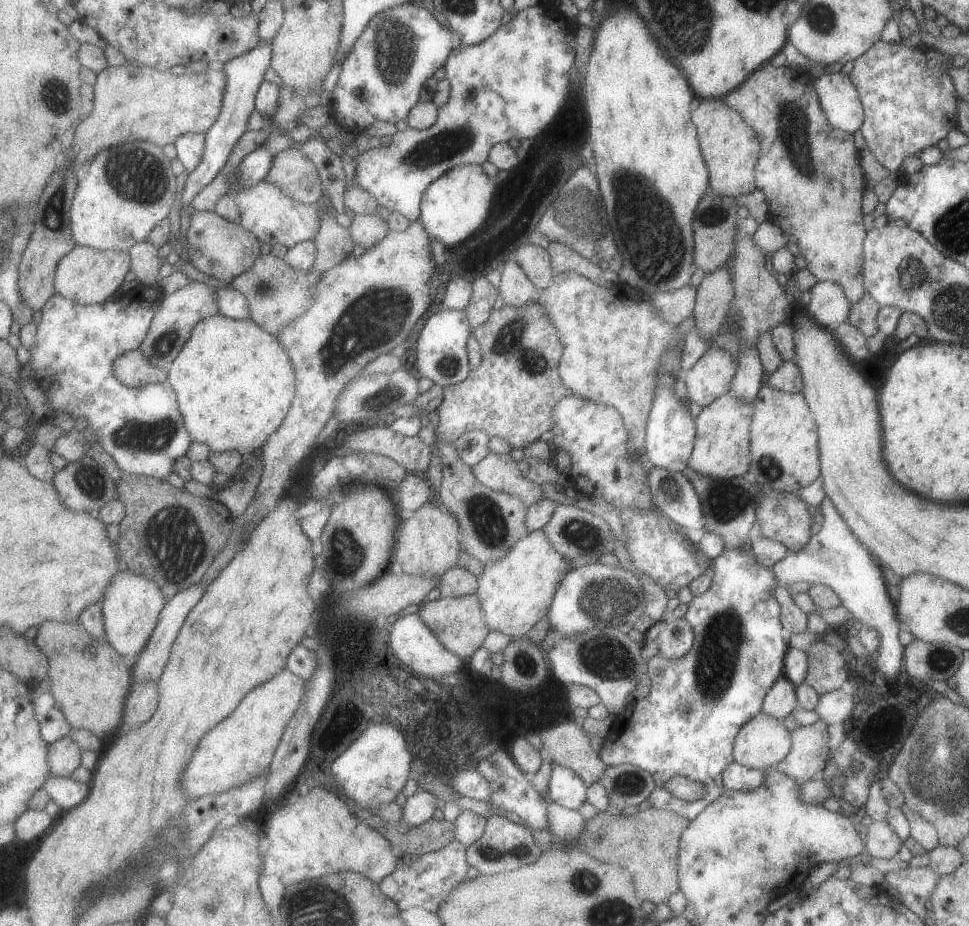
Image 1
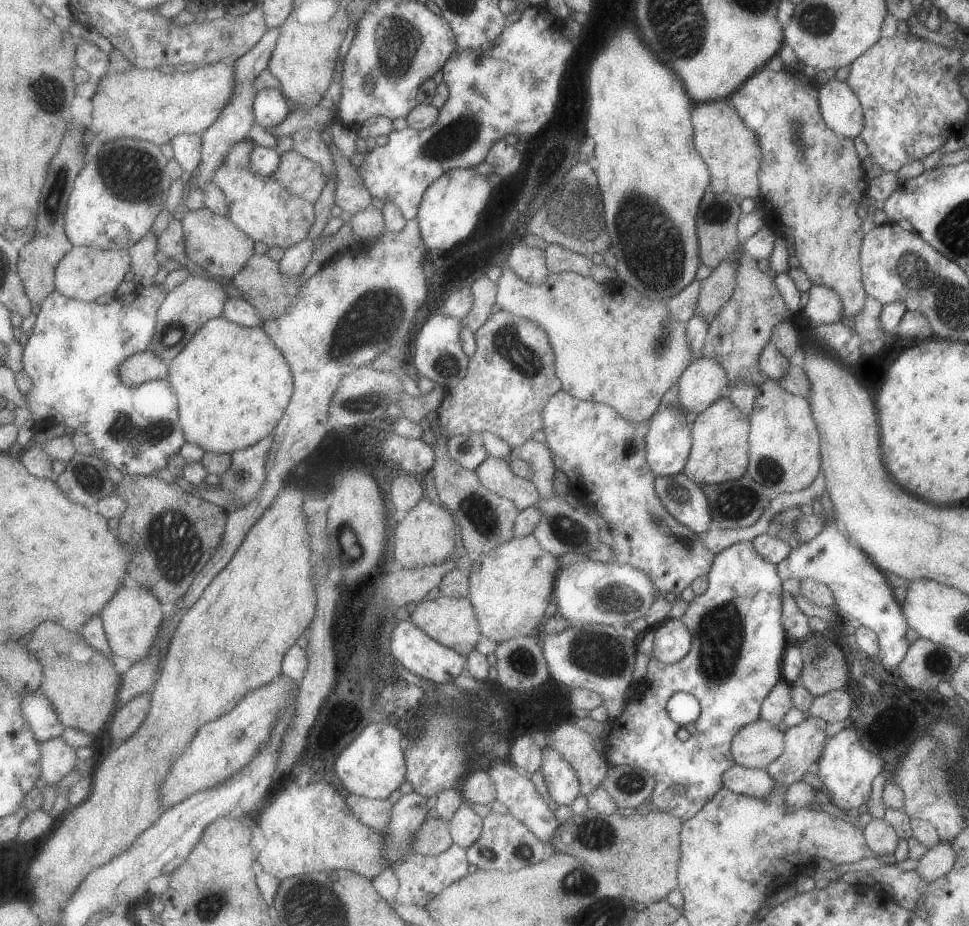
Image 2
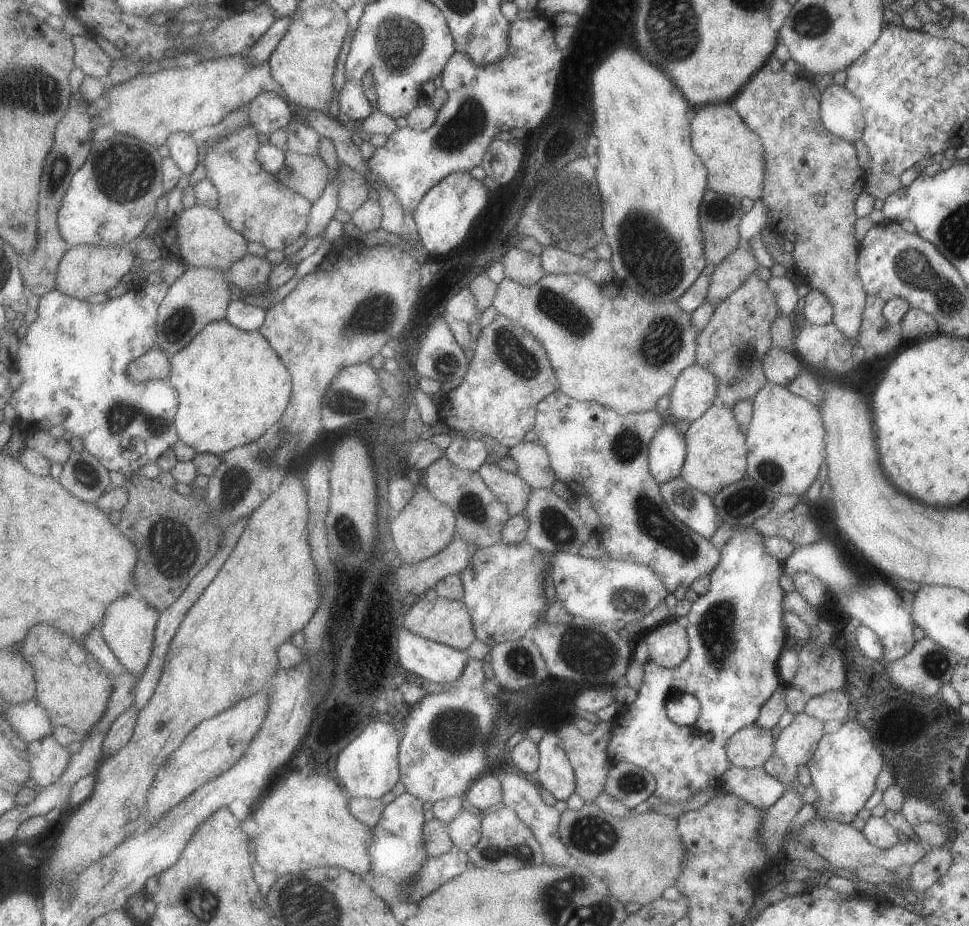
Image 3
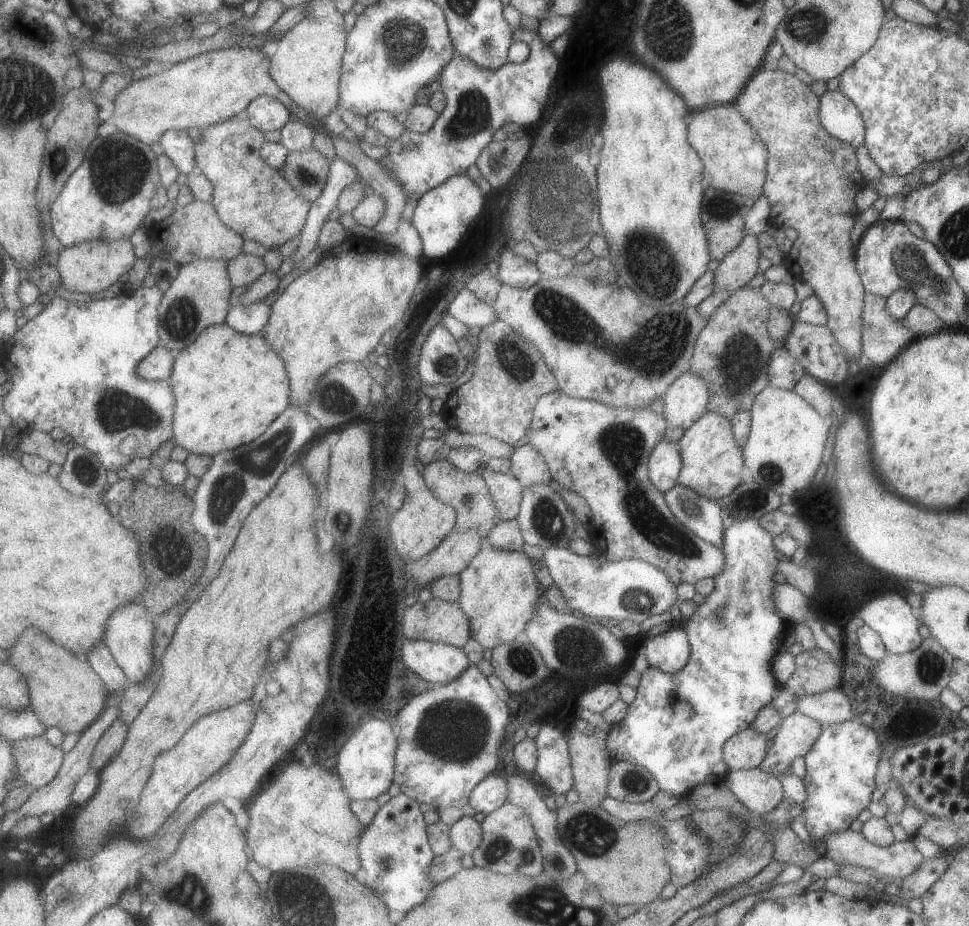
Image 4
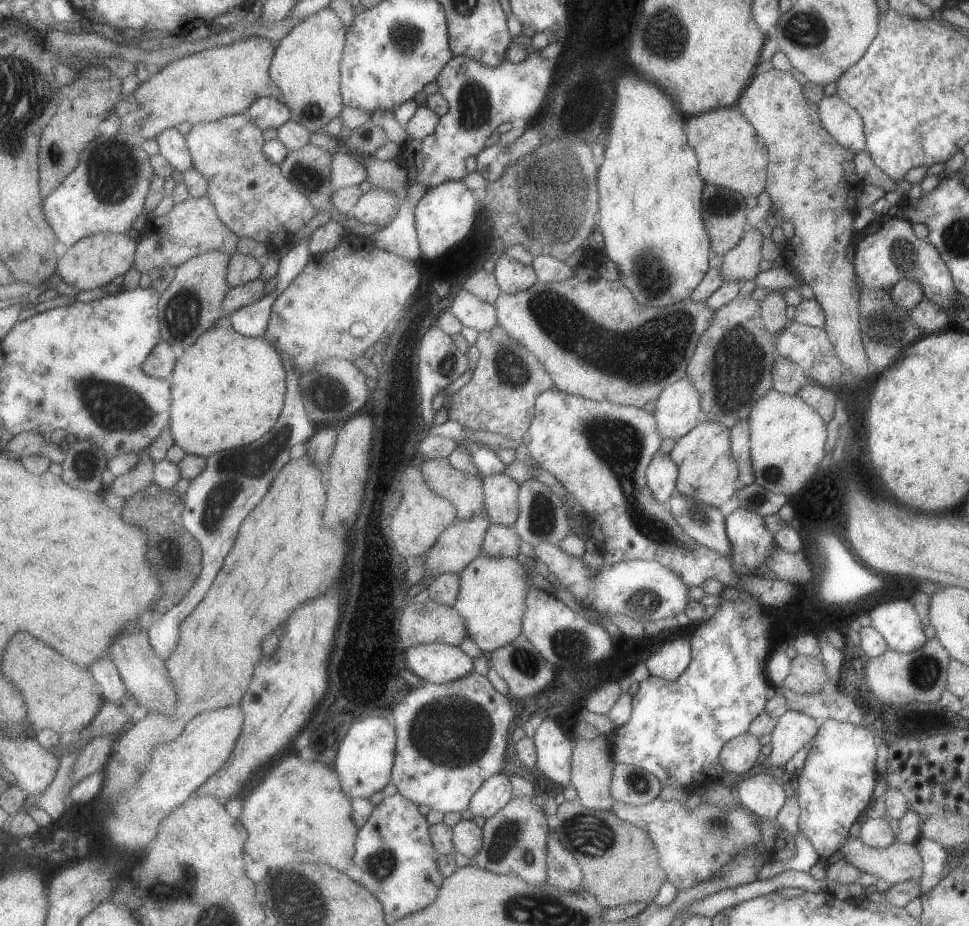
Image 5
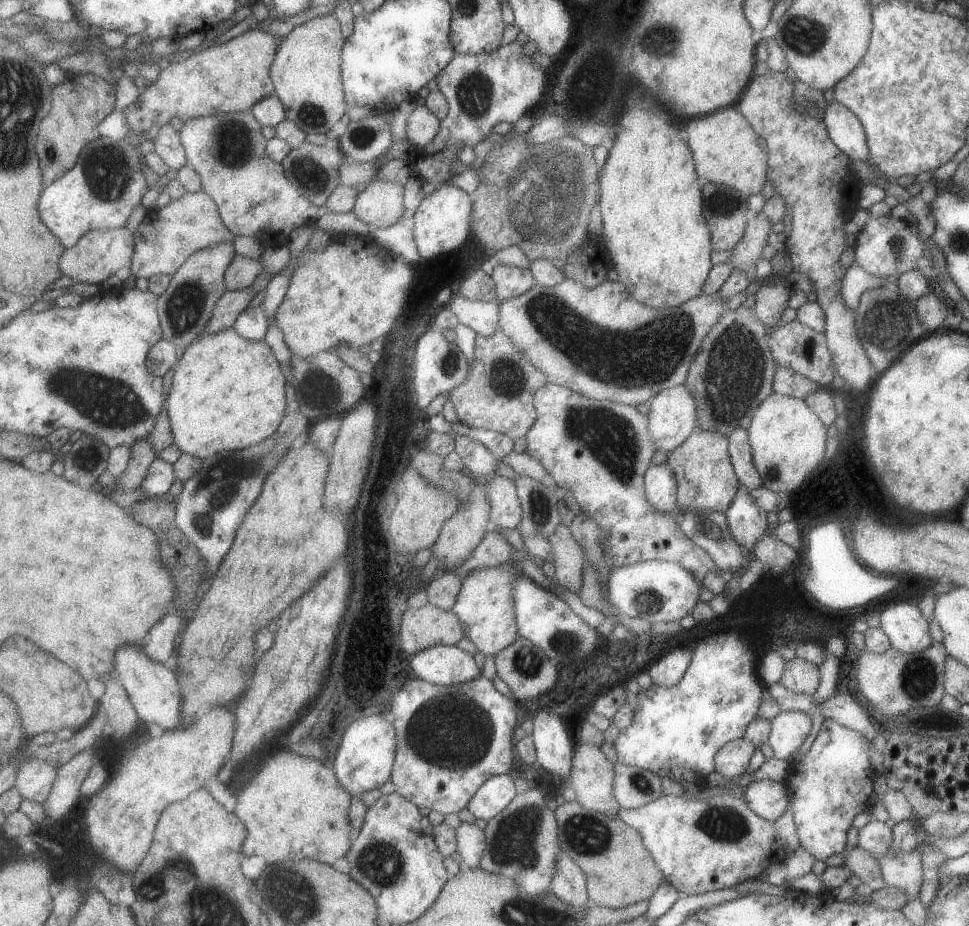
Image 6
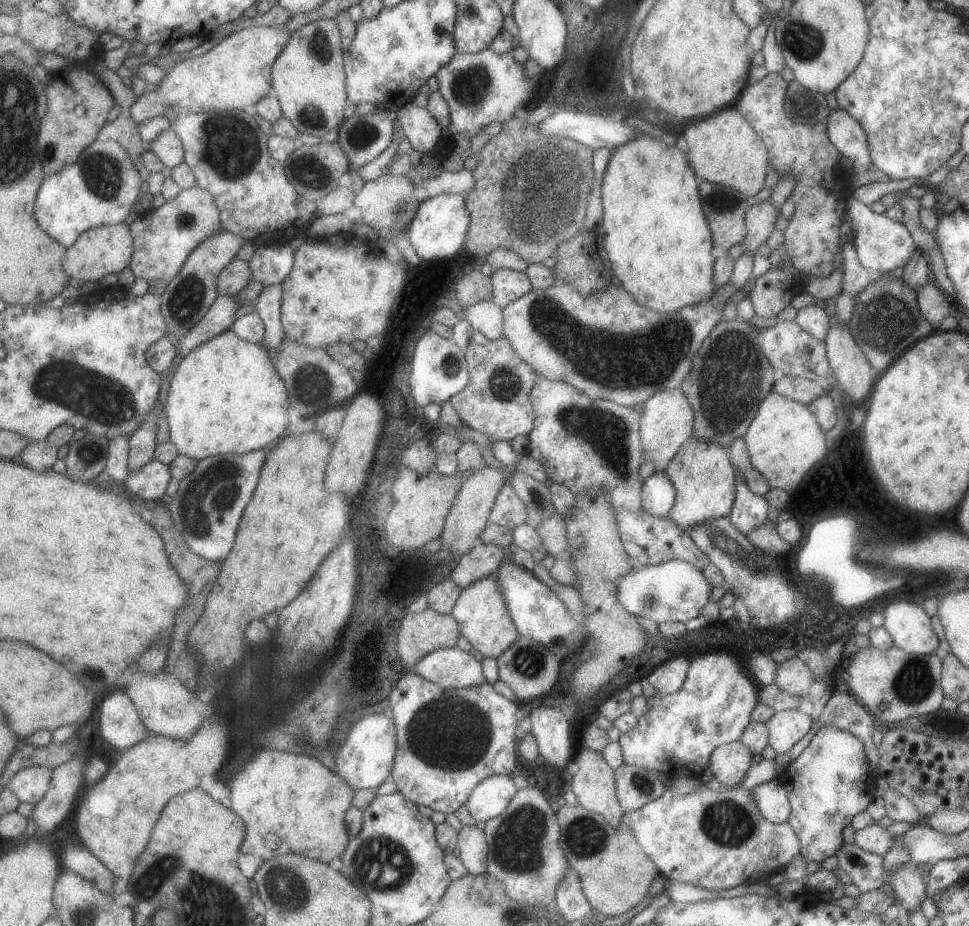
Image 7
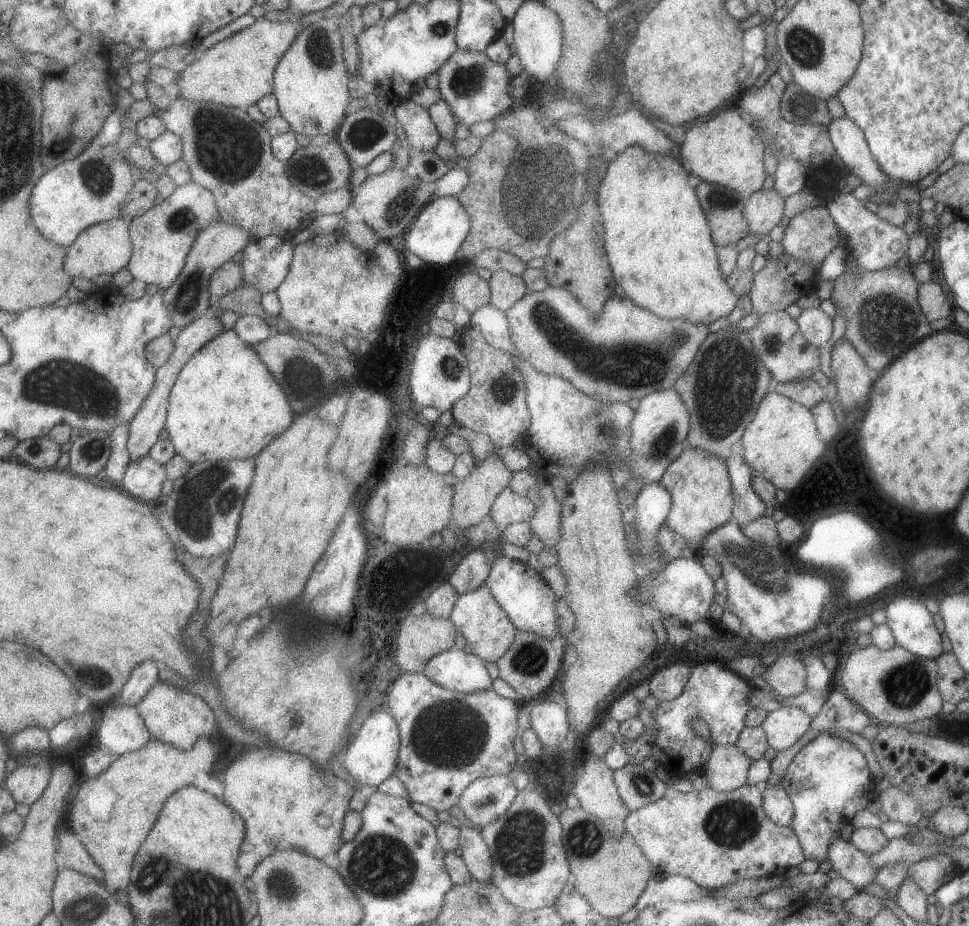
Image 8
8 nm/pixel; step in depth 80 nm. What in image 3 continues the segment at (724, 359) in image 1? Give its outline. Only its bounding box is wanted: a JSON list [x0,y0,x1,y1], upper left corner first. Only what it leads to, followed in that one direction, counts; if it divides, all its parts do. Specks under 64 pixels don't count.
[665,363,718,420]

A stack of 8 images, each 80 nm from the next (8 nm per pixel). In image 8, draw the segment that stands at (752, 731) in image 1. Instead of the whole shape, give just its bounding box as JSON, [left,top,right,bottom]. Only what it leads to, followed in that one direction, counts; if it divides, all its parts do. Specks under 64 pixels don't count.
[702,744,751,792]

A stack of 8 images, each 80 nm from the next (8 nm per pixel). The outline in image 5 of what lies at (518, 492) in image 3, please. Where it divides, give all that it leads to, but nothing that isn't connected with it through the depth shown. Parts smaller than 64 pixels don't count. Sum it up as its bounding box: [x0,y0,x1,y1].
[483,473,520,527]

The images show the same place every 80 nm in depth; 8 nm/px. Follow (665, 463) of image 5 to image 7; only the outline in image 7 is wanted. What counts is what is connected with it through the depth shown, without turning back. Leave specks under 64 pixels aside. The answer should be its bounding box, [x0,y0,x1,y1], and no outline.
[640,471,675,518]

